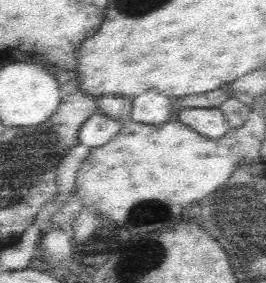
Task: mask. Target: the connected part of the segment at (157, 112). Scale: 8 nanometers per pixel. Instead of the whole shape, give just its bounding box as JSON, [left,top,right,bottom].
[131,91,175,125]

